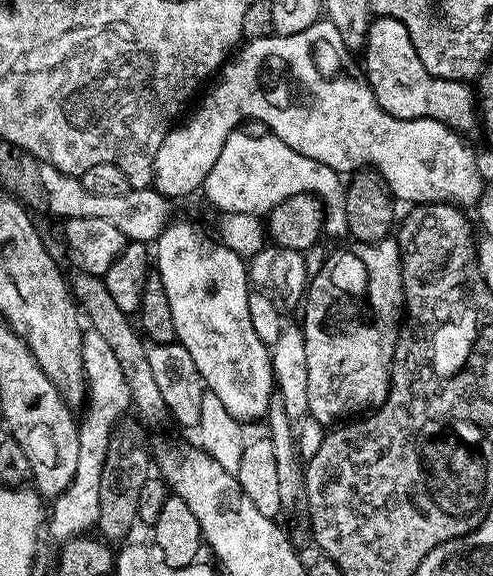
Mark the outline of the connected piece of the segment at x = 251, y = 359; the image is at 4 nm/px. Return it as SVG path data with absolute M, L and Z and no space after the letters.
M171 221L170 225L162 229L162 235L156 243L156 273L164 280L164 292L168 292L168 304L172 308L172 320L176 324L175 339L184 348L188 348L188 356L192 356L206 389L216 394L235 421L248 424L257 418L258 421L265 419L270 398L276 393L271 347L256 336L249 316L252 283L247 259L241 258L232 252L232 248L211 235L210 238L194 222Z

